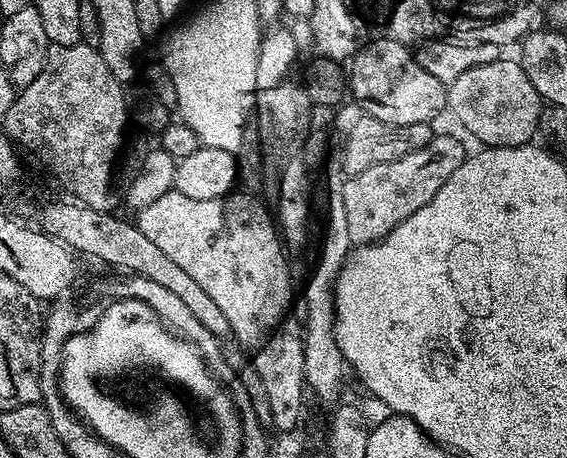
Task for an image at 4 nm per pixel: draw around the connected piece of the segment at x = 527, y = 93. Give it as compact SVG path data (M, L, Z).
M500 56L493 64L477 64L469 72L461 72L457 80L448 83L448 111L472 134L484 147L488 146L525 146L532 141L531 137L539 134L539 117L545 105L543 97L533 88L525 68L514 57Z

